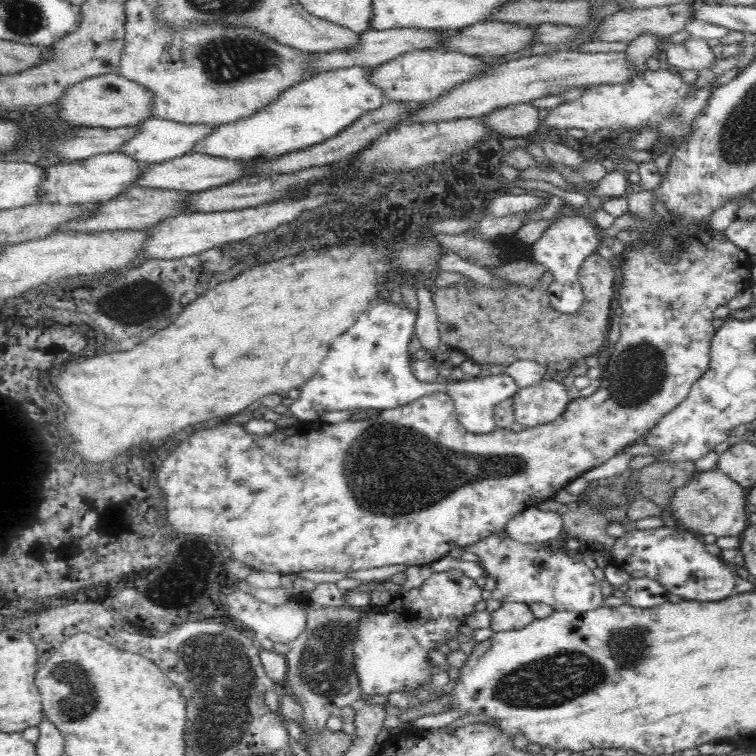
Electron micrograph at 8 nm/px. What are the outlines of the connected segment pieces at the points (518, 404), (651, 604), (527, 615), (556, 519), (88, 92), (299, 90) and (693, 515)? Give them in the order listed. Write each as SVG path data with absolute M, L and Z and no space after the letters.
M560 376L539 380L513 395L516 422L525 429L552 423L564 415L570 400L568 387L562 384Z
M631 578L623 602L635 608L654 608L668 602L665 586L651 578Z
M502 603L501 608L491 614L490 628L495 632L507 632L525 628L534 620L534 614L526 603Z
M526 508L505 524L505 532L522 544L544 543L558 538L562 532L562 515L554 510Z
M117 71L92 76L74 86L68 86L55 105L59 107L59 116L62 120L76 127L134 127L151 117L150 102L154 102L154 98L156 95L150 89L128 80Z
M356 65L353 70L339 68L315 73L304 82L282 92L274 102L256 114L236 122L216 125L217 130L204 141L198 142L189 154L208 154L227 160L250 161L261 158L270 161L289 152L325 142L356 122L362 114L376 110L388 101L384 91L370 79L372 67Z
M718 466L697 472L685 485L674 490L669 501L670 518L674 518L677 526L688 531L714 534L717 537L740 537L750 525L749 513L746 511L746 487L732 480Z

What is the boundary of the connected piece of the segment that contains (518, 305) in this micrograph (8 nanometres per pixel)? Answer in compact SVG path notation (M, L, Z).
M598 254L590 255L584 260L580 268L580 282L584 290L584 302L580 310L572 314L558 312L548 302L548 286L552 282L552 274L544 274L542 282L536 290L528 290L526 286L512 284L512 288L502 292L490 290L486 286L478 286L482 292L466 292L468 286L454 286L448 290L460 290L460 292L432 292L436 314L438 314L438 326L440 329L441 342L444 342L450 350L457 349L465 356L478 364L502 364L510 366L517 360L536 361L548 369L554 369L560 375L567 373L572 366L582 363L588 356L597 355L608 335L610 326L610 313L615 305L614 292L616 292L614 268L610 261Z

